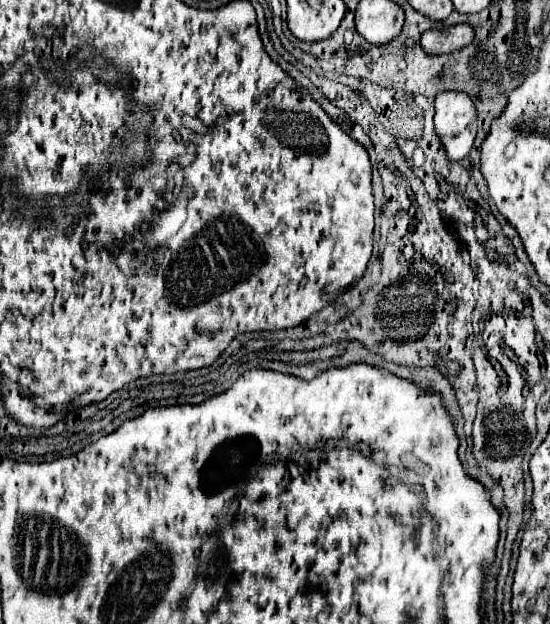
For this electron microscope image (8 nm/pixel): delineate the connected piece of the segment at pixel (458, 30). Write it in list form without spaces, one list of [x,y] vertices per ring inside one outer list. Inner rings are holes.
[[[468,23],[452,25],[448,29],[430,29],[422,33],[420,45],[426,53],[452,53],[456,49],[462,49],[470,45],[474,39],[474,31]]]

